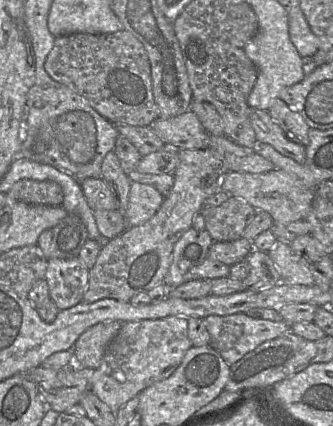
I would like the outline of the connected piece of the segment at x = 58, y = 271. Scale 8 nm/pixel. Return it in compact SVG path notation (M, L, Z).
M78 257L52 258L48 259L45 280L51 300L59 310L65 310L83 301L89 270Z

